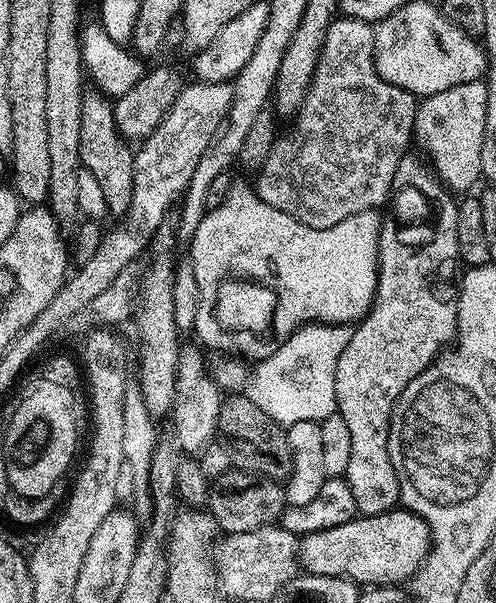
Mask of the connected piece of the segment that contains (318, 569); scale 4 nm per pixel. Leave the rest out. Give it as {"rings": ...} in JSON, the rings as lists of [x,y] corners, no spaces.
{"rings":[[[398,506],[383,514],[358,515],[351,522],[331,526],[331,530],[304,533],[299,540],[299,564],[311,576],[346,576],[358,586],[397,586],[402,583],[400,580],[409,582],[416,576],[427,558],[430,543],[427,522],[408,508]]]}

